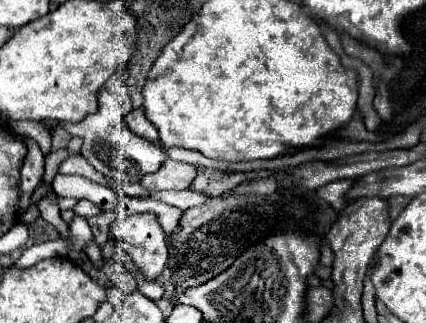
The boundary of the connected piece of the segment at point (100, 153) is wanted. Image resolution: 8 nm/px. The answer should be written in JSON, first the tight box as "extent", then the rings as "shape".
{"extent":[63,87,167,181],"shape":[[[103,87],[99,91],[99,111],[93,115],[87,115],[79,123],[63,123],[63,127],[71,133],[83,139],[81,155],[105,177],[115,181],[141,181],[143,175],[155,173],[167,159],[161,143],[145,141],[143,137],[131,133],[131,129],[125,123],[125,107],[121,107],[121,97],[111,87]]]}

